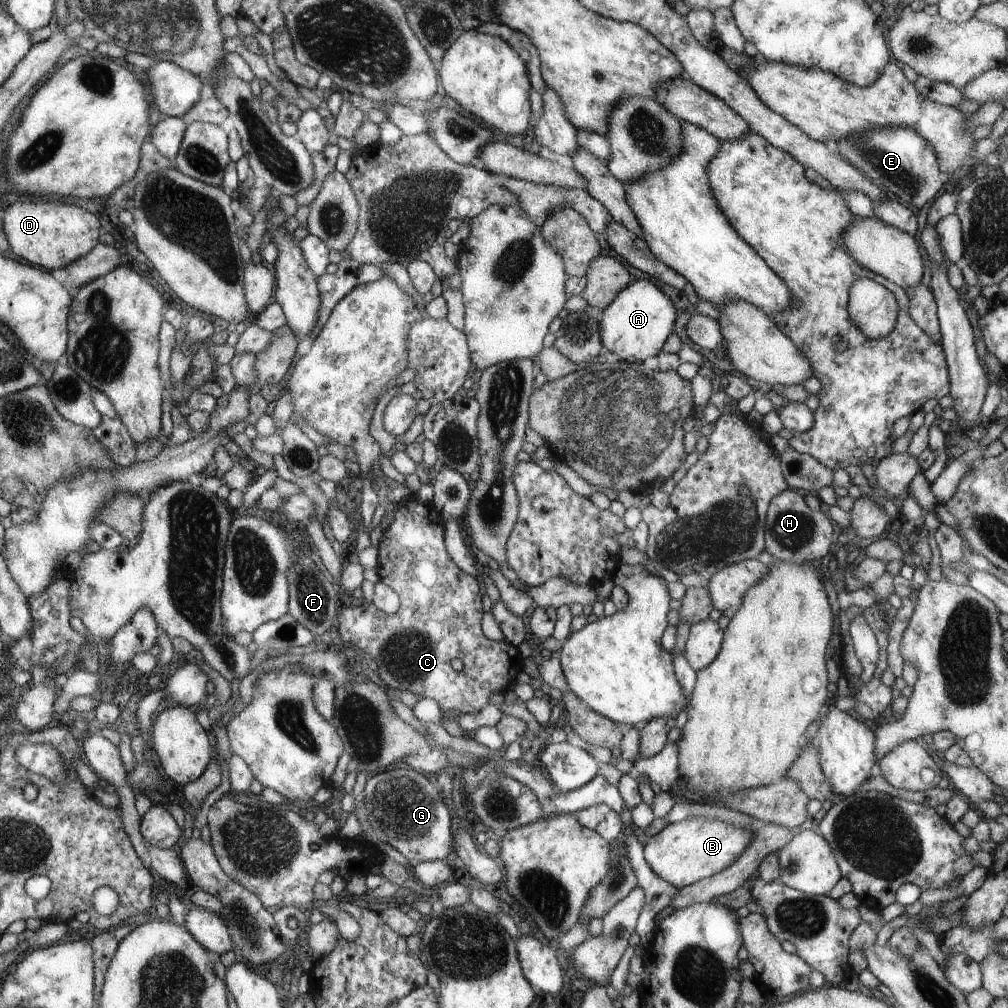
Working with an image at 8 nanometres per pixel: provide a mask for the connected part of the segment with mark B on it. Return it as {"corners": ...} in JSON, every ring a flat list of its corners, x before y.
{"corners":[[689,817,682,822,668,824,656,836,652,836,643,846,644,859,654,874,682,889,712,877,734,864,748,852,754,834,765,824,766,822,757,819,754,820,754,828,737,828,734,824,721,820,706,822,704,817]]}

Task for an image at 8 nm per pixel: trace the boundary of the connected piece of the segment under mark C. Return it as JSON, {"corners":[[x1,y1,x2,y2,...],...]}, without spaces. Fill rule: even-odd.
{"corners":[[411,494,407,496,403,501,399,502,398,510,396,510,394,522,383,530,382,538,378,548,371,554,369,558,372,565,375,567,377,573,377,579,385,583,389,588,392,588,394,592,398,594,400,598,400,610,395,615,387,615,379,610,374,603,364,603,362,606,348,608,346,606,342,612,340,612,340,618,338,618,338,636,337,645,345,648,350,644,357,649,366,652,378,667,377,672,374,674,375,678,385,688,394,688,394,690,408,691,418,694,420,699,432,698,436,700,440,705,442,713,447,715,448,712,456,712,456,714,477,714,479,713,486,703,490,703,490,698,497,692,506,693,512,689,512,685,517,681,519,673,523,671,523,655,517,646,512,645,508,641,494,642,494,640,488,640,484,634,482,634,482,628,480,628,480,622,482,622,482,590,476,582,474,576,470,574,464,574,452,560,450,556,446,554,446,546,444,546,444,518,440,517,440,512,434,510,432,504,422,504,418,498,414,498]]}

